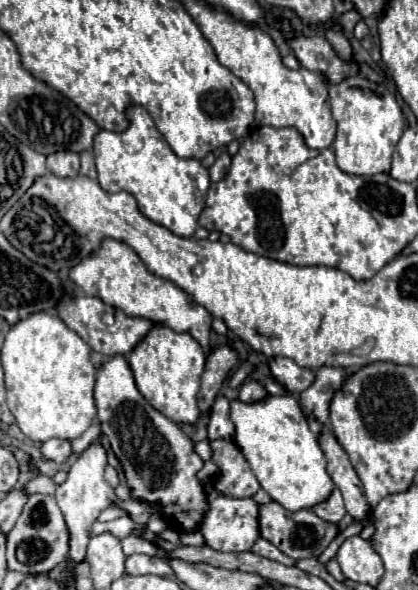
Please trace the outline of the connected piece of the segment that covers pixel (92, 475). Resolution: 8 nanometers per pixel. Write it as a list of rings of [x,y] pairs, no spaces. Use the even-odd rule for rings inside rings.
[[[93,441],[81,455],[79,459],[71,465],[69,469],[69,475],[67,475],[67,481],[57,485],[57,503],[65,515],[65,521],[67,521],[67,527],[69,527],[69,533],[71,533],[71,539],[69,539],[69,559],[71,561],[81,561],[85,557],[85,549],[87,549],[87,543],[89,543],[89,529],[93,525],[93,521],[99,517],[99,513],[109,507],[113,501],[119,503],[123,510],[125,510],[130,518],[135,522],[139,522],[141,525],[147,524],[148,520],[152,516],[152,513],[135,501],[121,501],[115,491],[107,485],[107,481],[103,479],[103,471],[107,467],[107,451],[105,447],[99,443],[99,441]]]

